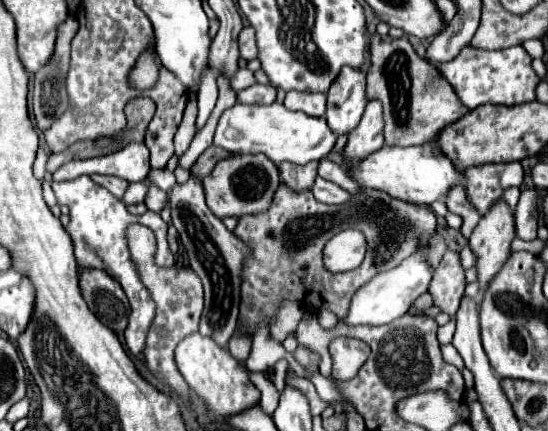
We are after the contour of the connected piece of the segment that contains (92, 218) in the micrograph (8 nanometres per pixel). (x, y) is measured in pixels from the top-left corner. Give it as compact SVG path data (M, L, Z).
M79 176L69 182L53 182L51 188L57 196L57 202L69 206L71 220L65 226L65 230L73 240L77 264L85 270L103 270L123 286L129 302L131 302L131 310L133 310L129 326L125 330L125 340L127 340L129 350L139 360L143 360L143 342L147 338L147 326L151 326L151 318L155 316L155 304L151 302L151 296L147 294L147 288L139 282L139 274L137 274L135 266L131 266L131 258L127 258L127 244L123 242L123 230L131 222L139 222L139 224L151 228L157 236L157 256L155 256L157 264L159 266L173 266L175 256L167 246L167 224L161 220L159 214L149 212L149 210L141 216L129 214L123 200L111 196L107 190L103 190L103 186L91 182L89 176Z

